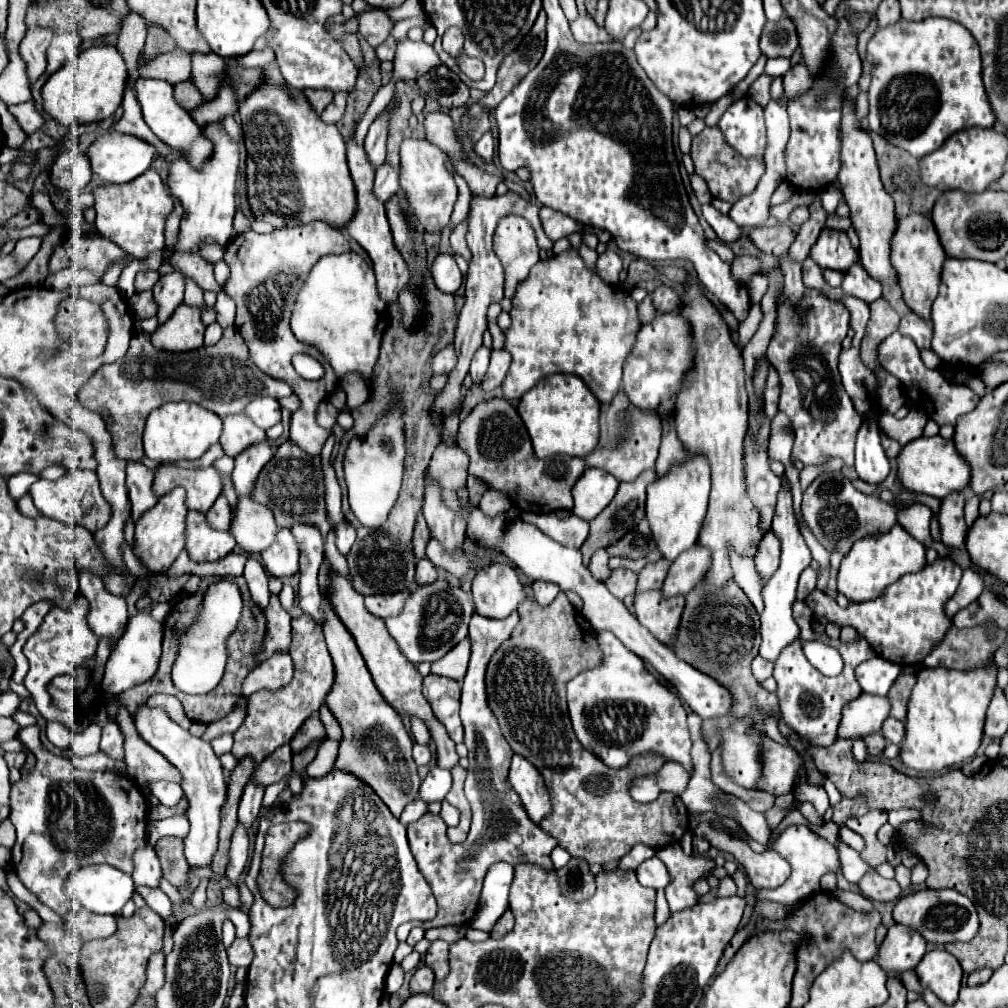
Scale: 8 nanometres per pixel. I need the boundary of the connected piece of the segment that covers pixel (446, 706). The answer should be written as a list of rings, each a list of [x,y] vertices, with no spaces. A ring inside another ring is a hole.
[[[426,676],[422,692],[434,712],[434,716],[446,726],[454,742],[464,740],[464,728],[460,722],[460,684],[444,676]]]

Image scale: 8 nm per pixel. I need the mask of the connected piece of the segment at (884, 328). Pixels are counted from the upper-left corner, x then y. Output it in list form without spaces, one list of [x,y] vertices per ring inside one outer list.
[[[884,298],[870,304],[870,322],[860,344],[860,358],[870,370],[876,370],[876,346],[898,330],[898,322],[900,316]]]

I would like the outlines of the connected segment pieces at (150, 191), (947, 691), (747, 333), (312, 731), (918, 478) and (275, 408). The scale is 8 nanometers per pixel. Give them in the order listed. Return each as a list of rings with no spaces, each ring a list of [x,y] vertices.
[[[148,168],[142,176],[128,184],[100,184],[92,188],[96,198],[96,230],[118,244],[132,258],[146,258],[154,250],[164,250],[164,226],[166,218],[174,210],[174,198],[156,170]]]
[[[996,664],[972,670],[922,668],[916,674],[908,702],[906,740],[900,750],[902,762],[916,770],[942,770],[960,767],[974,758],[982,742],[986,708],[996,688],[996,674]]]
[[[752,304],[748,318],[740,324],[740,330],[738,330],[742,346],[746,346],[752,340],[752,336],[756,334],[756,330],[760,326],[760,320],[762,320],[762,308],[760,308],[760,304]]]
[[[310,716],[310,718],[304,722],[302,730],[292,738],[290,746],[294,748],[294,752],[298,752],[298,750],[306,748],[310,742],[322,740],[322,738],[324,738],[324,726],[322,726],[320,718],[318,718],[318,716]]]
[[[920,436],[908,442],[902,448],[902,452],[896,456],[896,478],[910,492],[944,498],[954,490],[968,488],[970,466],[964,462],[962,456],[958,456],[952,440],[944,440],[942,436],[932,436],[932,438]]]
[[[262,396],[260,400],[252,400],[252,404],[248,404],[244,414],[250,416],[254,420],[254,424],[260,426],[262,430],[268,430],[282,420],[280,404],[276,400],[272,400],[270,396]]]

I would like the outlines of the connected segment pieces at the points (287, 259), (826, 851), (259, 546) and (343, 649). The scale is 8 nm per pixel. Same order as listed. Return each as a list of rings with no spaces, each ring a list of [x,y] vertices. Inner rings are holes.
[[[312,222],[296,228],[282,228],[270,234],[244,232],[234,236],[232,242],[224,248],[224,262],[230,268],[230,278],[224,284],[224,292],[236,302],[236,328],[242,334],[250,360],[268,376],[284,380],[292,386],[294,394],[302,400],[298,412],[292,414],[290,440],[298,444],[310,456],[320,456],[324,442],[330,436],[330,430],[316,424],[318,402],[334,392],[338,380],[328,362],[324,362],[324,376],[320,380],[304,380],[292,368],[294,354],[310,354],[318,360],[318,352],[312,346],[304,346],[296,340],[290,330],[290,316],[298,296],[298,290],[306,282],[312,266],[326,254],[344,254],[348,252],[348,240],[340,230],[324,222]]]
[[[806,824],[788,826],[780,834],[780,840],[774,844],[774,850],[780,852],[780,856],[788,860],[788,864],[792,864],[792,874],[782,886],[782,904],[786,906],[794,906],[796,902],[802,902],[804,898],[812,896],[814,892],[818,892],[818,882],[824,874],[840,870],[840,858],[834,844],[830,844],[826,838],[820,838]]]
[[[246,496],[238,498],[236,508],[232,510],[230,534],[242,550],[260,554],[272,544],[276,532],[278,526],[274,522],[274,516],[264,504],[258,504]]]
[[[320,588],[320,594],[322,594],[322,610],[324,610],[324,636],[326,636],[326,644],[328,644],[328,652],[330,652],[330,656],[332,656],[332,662],[334,662],[334,684],[332,684],[332,688],[330,688],[330,692],[328,692],[328,696],[326,696],[326,706],[330,708],[330,712],[336,716],[336,720],[340,722],[340,726],[342,726],[342,732],[344,732],[344,736],[342,736],[342,744],[340,744],[340,750],[338,750],[338,760],[336,760],[336,768],[344,768],[344,770],[348,770],[348,772],[356,772],[356,776],[360,776],[366,784],[372,784],[372,788],[376,790],[376,794],[386,802],[386,806],[392,810],[392,814],[396,816],[396,818],[400,818],[400,814],[402,814],[402,810],[404,810],[404,806],[406,804],[410,804],[412,800],[416,800],[418,798],[418,788],[420,788],[420,776],[418,776],[418,766],[416,766],[416,762],[414,762],[414,758],[412,758],[412,746],[414,746],[414,742],[412,742],[412,738],[410,738],[410,734],[408,734],[408,730],[406,730],[406,726],[402,724],[402,720],[400,720],[400,716],[396,714],[396,710],[380,696],[380,692],[378,692],[378,688],[372,684],[372,678],[370,678],[370,672],[368,672],[368,668],[366,668],[366,664],[364,664],[364,658],[360,656],[360,650],[356,648],[356,642],[352,640],[352,636],[350,636],[350,632],[348,632],[348,628],[344,628],[344,624],[342,624],[342,620],[340,618],[336,618],[336,612],[334,612],[334,608],[332,608],[332,604],[330,604],[330,600],[328,600],[328,596],[322,592],[322,588]]]

